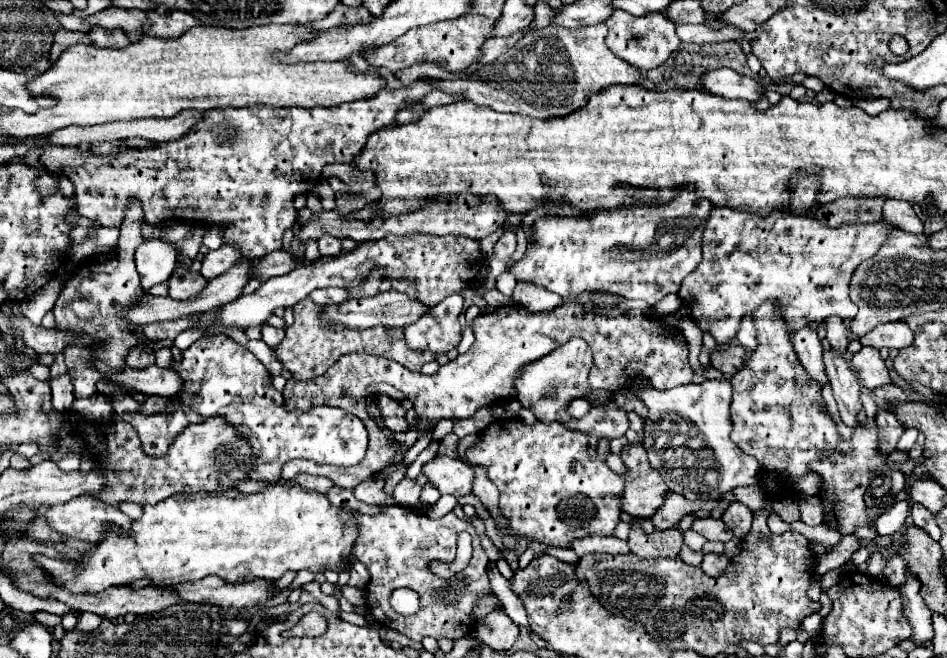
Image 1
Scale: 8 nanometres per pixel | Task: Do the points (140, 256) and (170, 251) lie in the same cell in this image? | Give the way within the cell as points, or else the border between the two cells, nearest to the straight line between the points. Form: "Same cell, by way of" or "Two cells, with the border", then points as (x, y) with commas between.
Same cell, by way of (155, 255)

